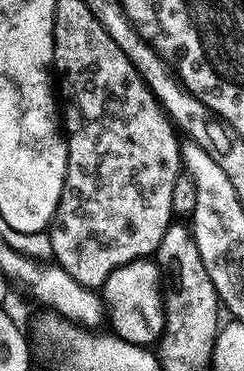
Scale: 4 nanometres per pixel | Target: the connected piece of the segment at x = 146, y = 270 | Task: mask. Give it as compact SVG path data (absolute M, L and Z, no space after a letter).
M153 259L133 260L121 264L108 274L100 289L104 316L110 320L109 331L129 344L157 345L162 339L166 311L164 310L164 273Z

